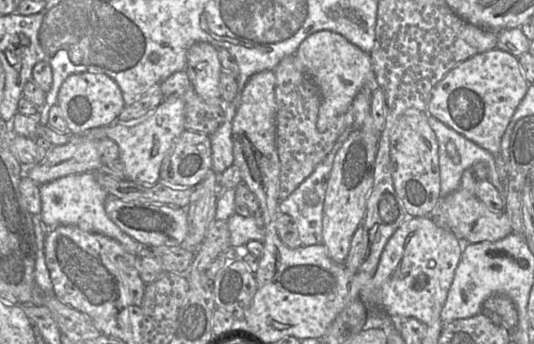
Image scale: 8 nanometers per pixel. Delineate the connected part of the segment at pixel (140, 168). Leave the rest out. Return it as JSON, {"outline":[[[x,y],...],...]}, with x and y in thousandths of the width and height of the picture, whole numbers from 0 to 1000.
{"outline":[[[337,279],[309,285],[270,346],[251,358],[213,355],[200,366],[170,375],[155,390],[180,407],[213,407],[225,430],[225,465],[240,523],[268,538],[287,538],[300,523],[301,477],[331,401],[346,375],[346,297]]]}

